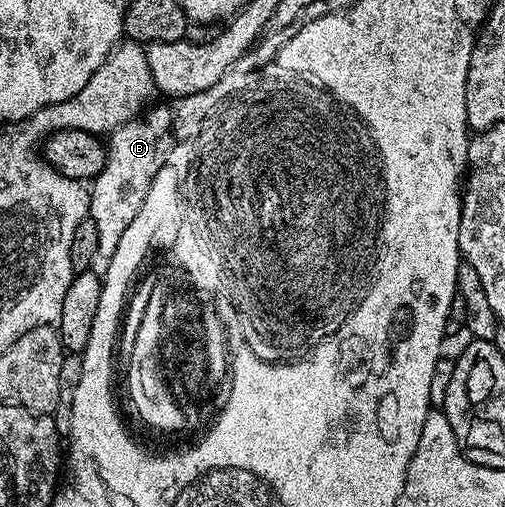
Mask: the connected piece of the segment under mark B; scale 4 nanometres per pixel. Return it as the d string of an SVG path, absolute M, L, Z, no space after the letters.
M226 74L217 83L212 83L212 87L208 87L210 93L200 91L196 95L172 97L163 100L163 105L156 106L157 104L155 104L153 107L147 108L134 120L124 123L109 134L106 166L104 171L100 171L100 175L94 178L92 188L89 190L90 200L94 203L94 216L97 217L96 231L102 233L102 242L98 247L97 257L92 257L89 272L95 273L100 278L106 276L108 263L112 263L112 255L116 255L116 243L120 243L120 235L124 235L124 231L128 231L128 223L132 223L132 219L136 219L136 211L140 211L140 207L150 190L152 179L156 179L160 167L168 159L175 144L179 141L189 141L197 137L199 131L204 127L204 122L211 116L212 111L219 108L220 99L214 97L214 93L218 93L218 85L226 85Z

